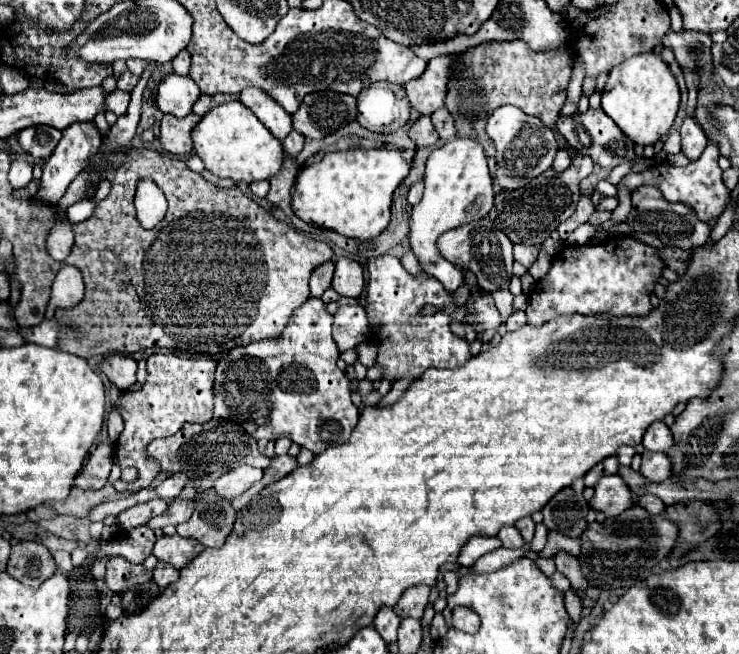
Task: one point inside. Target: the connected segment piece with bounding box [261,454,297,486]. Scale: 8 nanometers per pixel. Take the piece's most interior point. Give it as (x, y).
(280, 466)

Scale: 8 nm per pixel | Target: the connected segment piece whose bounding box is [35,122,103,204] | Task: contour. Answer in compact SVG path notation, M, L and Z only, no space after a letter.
M77 122L77 124L71 124L63 130L63 138L61 142L57 144L55 152L51 154L51 158L47 160L45 168L43 168L43 178L41 178L41 188L39 192L35 194L37 196L37 202L43 202L43 204L57 204L61 200L61 196L65 194L69 182L81 172L85 170L91 160L99 154L99 148L103 144L103 136L99 132L99 128L95 126L95 122Z

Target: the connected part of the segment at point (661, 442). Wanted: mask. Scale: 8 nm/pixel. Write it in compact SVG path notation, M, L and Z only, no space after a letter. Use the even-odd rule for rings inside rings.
M653 422L647 432L645 432L645 438L643 438L643 446L647 450L659 450L659 452L665 452L667 448L673 446L673 438L671 438L671 432L667 428L665 422Z

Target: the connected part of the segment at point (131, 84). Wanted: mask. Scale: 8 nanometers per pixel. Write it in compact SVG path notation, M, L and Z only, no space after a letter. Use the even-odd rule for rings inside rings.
M123 72L123 76L117 80L117 88L119 90L127 90L127 92L131 92L133 88L135 88L135 84L139 82L139 76L135 76L133 72Z

